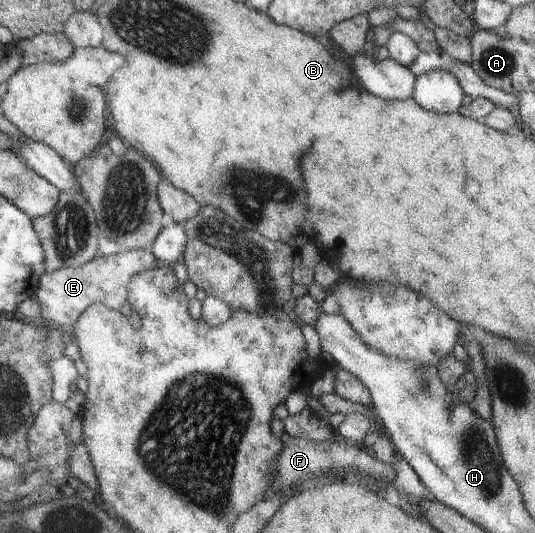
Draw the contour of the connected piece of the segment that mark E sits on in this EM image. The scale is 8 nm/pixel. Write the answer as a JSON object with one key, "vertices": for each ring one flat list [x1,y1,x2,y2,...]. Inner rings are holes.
{"vertices":[[133,249,102,255,99,252,78,267,61,267,44,272,38,279,34,295,39,306,39,317,48,325,68,330,77,317,90,304,101,303,111,310,118,310,126,301,127,284,131,276,145,268,157,268,162,264,146,249]]}

